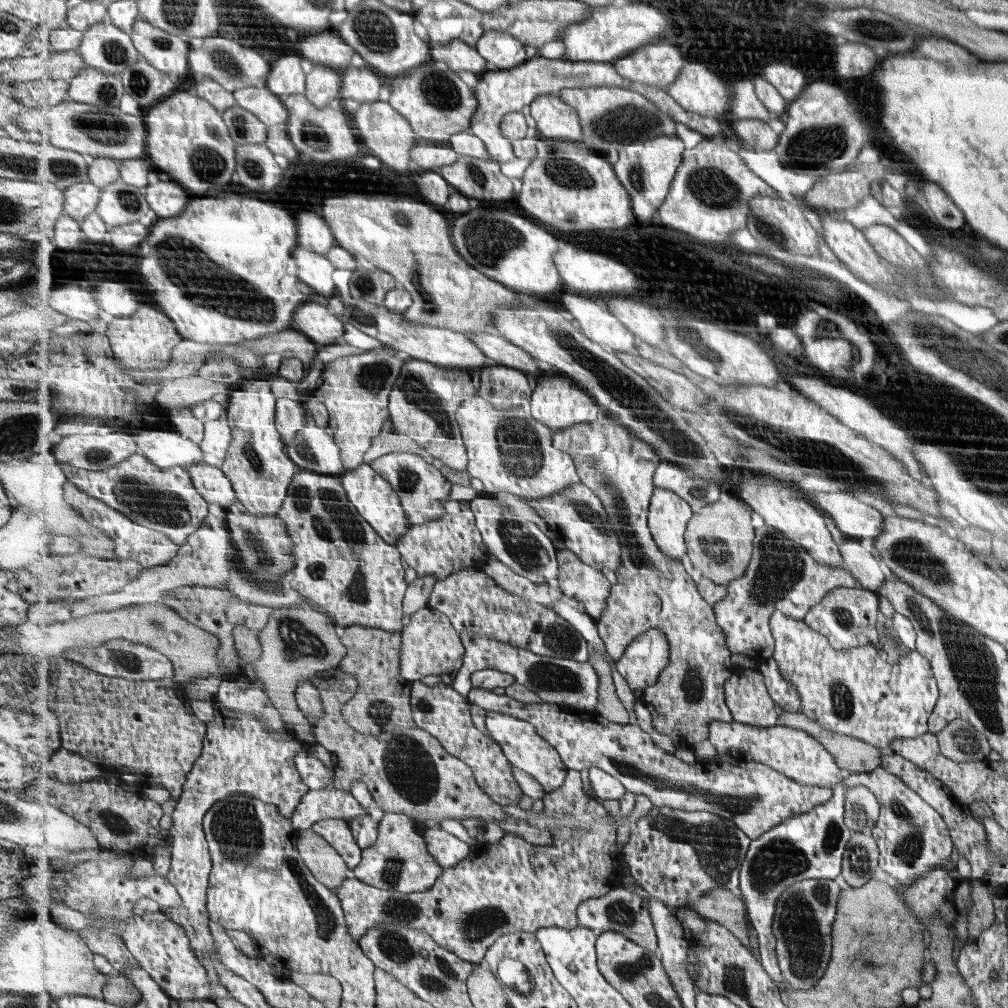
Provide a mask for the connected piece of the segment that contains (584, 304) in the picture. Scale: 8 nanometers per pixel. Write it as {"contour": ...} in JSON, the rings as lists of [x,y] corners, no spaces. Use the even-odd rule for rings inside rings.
{"contour":[[[569,292],[561,294],[559,300],[561,304],[565,304],[560,307],[578,320],[580,329],[587,338],[616,353],[637,354],[635,336],[613,312],[597,304],[597,300]]]}

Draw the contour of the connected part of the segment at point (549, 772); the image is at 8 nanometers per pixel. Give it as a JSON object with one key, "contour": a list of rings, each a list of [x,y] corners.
{"contour":[[[486,710],[485,724],[493,740],[502,746],[511,764],[533,776],[545,792],[550,793],[563,786],[569,769],[563,762],[562,755],[542,735],[538,734],[537,727],[533,723],[527,719],[517,718],[515,715]]]}

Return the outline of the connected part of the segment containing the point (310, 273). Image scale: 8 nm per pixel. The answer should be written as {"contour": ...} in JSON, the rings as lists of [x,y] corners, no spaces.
{"contour":[[[299,247],[295,249],[295,260],[299,264],[299,278],[307,282],[312,290],[317,290],[323,296],[333,296],[337,289],[333,281],[335,267],[324,254],[313,252],[312,250]]]}

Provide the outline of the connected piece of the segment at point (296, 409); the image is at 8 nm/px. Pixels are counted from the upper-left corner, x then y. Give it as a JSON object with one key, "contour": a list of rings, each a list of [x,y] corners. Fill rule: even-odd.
{"contour":[[[291,398],[278,399],[276,403],[276,426],[286,444],[295,441],[295,436],[305,427],[305,423],[307,420],[303,401],[291,400]]]}

